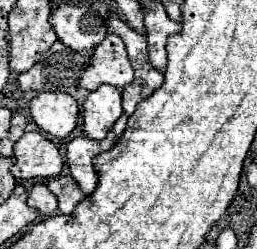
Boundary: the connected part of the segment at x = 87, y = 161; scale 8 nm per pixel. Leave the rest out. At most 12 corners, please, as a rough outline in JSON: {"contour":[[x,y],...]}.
{"contour":[[79,135],[67,145],[69,171],[87,195],[97,187],[93,159],[115,145]]}

